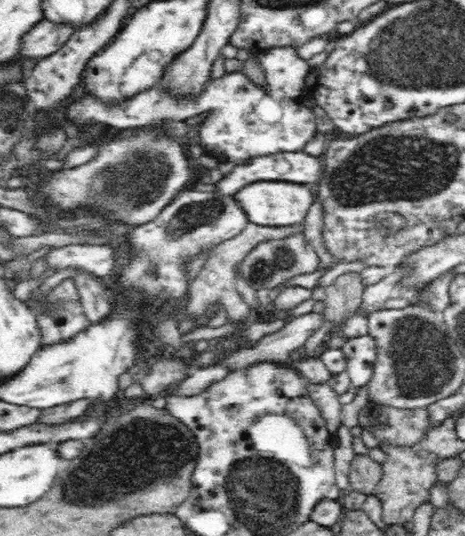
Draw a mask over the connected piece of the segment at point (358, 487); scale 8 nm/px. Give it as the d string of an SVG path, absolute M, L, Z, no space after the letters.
M368 454L354 455L350 464L350 489L366 496L374 495L382 474L382 464L372 460Z

